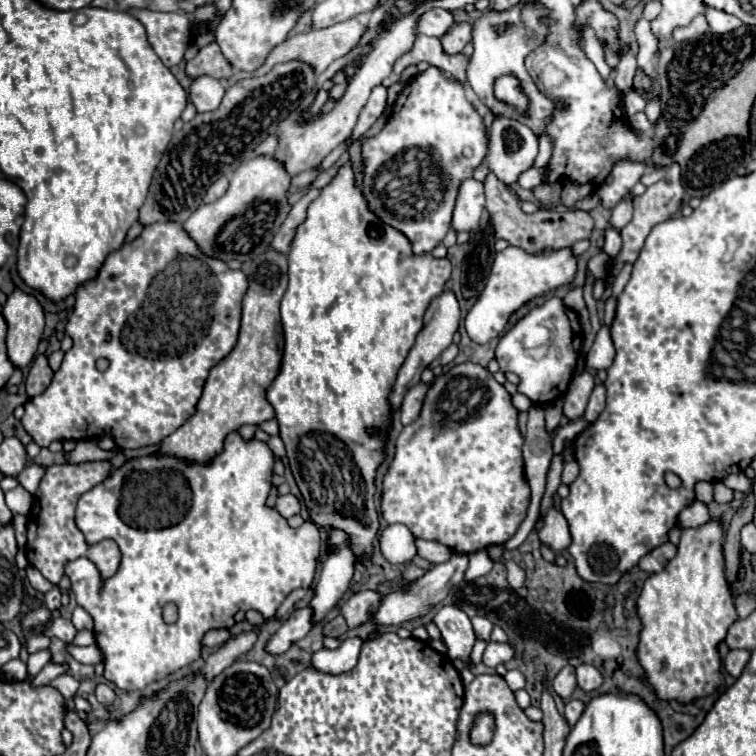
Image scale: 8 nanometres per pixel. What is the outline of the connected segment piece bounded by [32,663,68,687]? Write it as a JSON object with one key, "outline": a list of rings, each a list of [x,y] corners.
{"outline":[[[48,663],[48,665],[34,677],[32,685],[34,685],[34,687],[38,687],[38,685],[48,685],[52,679],[64,675],[66,671],[68,671],[68,665],[66,665],[66,663]]]}

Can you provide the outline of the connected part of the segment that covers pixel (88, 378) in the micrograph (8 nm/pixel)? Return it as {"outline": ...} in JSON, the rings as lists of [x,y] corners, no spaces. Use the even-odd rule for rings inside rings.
{"outline":[[[176,221],[144,227],[136,239],[126,243],[122,251],[108,255],[96,281],[88,281],[76,291],[76,305],[66,325],[66,333],[74,345],[66,351],[50,387],[24,403],[22,425],[40,447],[48,447],[56,439],[82,441],[104,435],[110,435],[122,449],[160,443],[194,415],[210,369],[218,365],[238,341],[242,297],[248,289],[246,275],[230,269],[220,259],[208,257]],[[192,295],[202,299],[198,309],[190,305]],[[98,359],[110,361],[108,371],[100,373],[96,369]]]}

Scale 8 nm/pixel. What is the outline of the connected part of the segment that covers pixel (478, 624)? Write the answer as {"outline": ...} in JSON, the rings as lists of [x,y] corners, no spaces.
{"outline":[[[472,617],[472,625],[474,625],[474,631],[476,631],[476,637],[478,639],[484,639],[484,641],[490,641],[490,633],[492,633],[492,623],[484,617]]]}

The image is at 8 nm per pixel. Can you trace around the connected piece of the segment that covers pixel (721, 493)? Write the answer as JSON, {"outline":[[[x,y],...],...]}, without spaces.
{"outline":[[[714,483],[714,501],[716,503],[730,503],[734,499],[734,491],[728,489],[724,483]]]}

